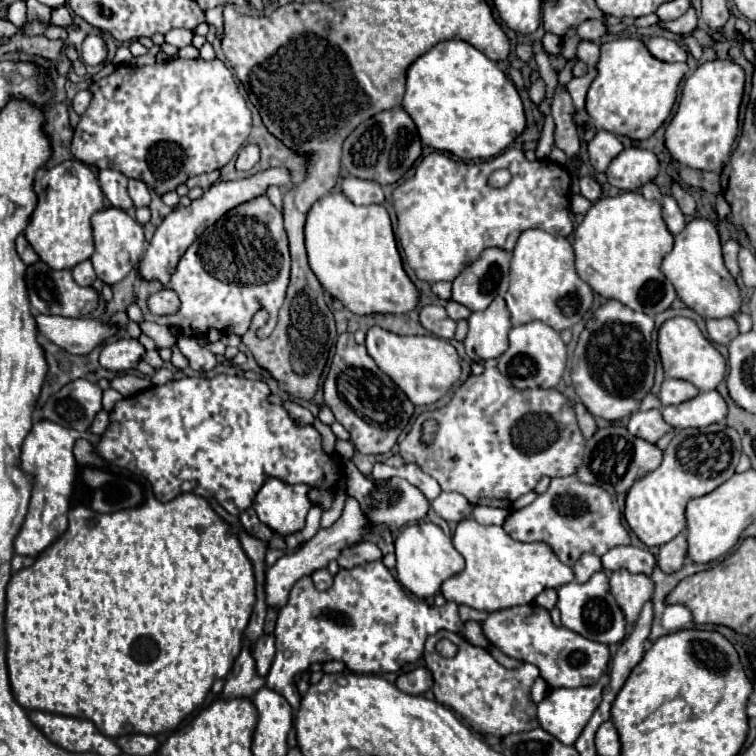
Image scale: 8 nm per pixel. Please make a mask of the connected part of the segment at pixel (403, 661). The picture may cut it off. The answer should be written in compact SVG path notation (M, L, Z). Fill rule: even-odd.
M382 560L366 562L350 570L340 568L334 576L332 588L326 592L318 592L312 578L300 578L290 592L288 604L280 610L276 620L276 658L266 682L268 688L280 692L296 710L298 690L294 688L294 676L310 664L338 660L350 672L398 672L422 656L428 636L438 630L460 632L462 626L464 622L458 616L456 602L446 602L440 608L420 598L416 602L412 594L398 584Z

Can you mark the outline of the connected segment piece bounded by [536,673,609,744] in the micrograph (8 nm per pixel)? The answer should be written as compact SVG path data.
M603 674L594 686L586 686L586 688L554 688L550 690L544 700L538 704L536 716L540 726L550 732L552 736L556 736L562 744L574 744L576 738L580 736L580 732L584 730L586 722L590 720L592 712L598 708L600 700L602 700L602 688L604 684L608 684L609 675Z

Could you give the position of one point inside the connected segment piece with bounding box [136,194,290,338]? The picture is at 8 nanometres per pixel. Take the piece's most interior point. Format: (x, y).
(241, 265)

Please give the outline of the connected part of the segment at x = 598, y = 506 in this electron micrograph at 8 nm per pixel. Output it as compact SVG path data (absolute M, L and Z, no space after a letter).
M576 474L554 478L544 494L520 510L508 514L502 528L520 542L544 542L552 548L560 562L572 566L584 552L594 552L602 556L608 548L630 544L630 536L622 526L622 514L618 510L616 498L604 488L594 484L584 484Z

